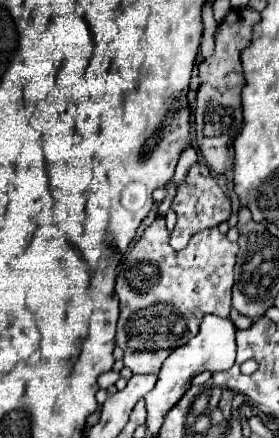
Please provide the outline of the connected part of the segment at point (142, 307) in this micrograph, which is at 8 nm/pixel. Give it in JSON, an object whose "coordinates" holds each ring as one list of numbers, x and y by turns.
{"coordinates":[[155,219,151,227,145,229,143,237,131,247,119,265,119,281,115,283,115,293,121,301,119,323,117,323,117,345,125,351,123,363,133,373,153,373,157,375,163,361,171,351,185,345,197,335,201,319,209,313,219,317,229,317,231,311,231,289,233,289,233,267,237,257,237,243,231,243,219,229,205,229,191,237,189,249,173,251,169,245,169,233,165,229,165,219]]}

